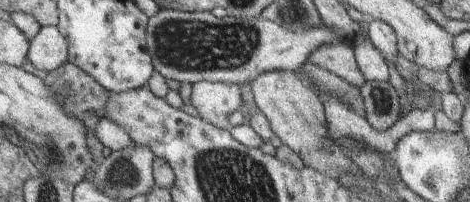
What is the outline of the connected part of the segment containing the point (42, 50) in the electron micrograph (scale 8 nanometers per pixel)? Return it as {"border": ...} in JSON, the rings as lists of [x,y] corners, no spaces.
{"border":[[[41,27],[30,43],[29,68],[38,74],[48,74],[54,69],[61,70],[69,59],[69,43],[58,27]]]}

